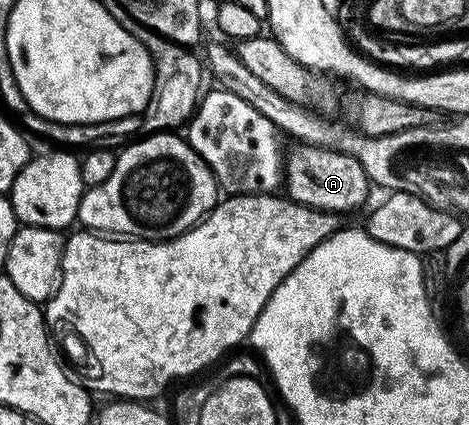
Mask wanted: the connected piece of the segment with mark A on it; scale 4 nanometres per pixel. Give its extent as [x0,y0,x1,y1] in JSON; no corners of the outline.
[282,145,370,213]

